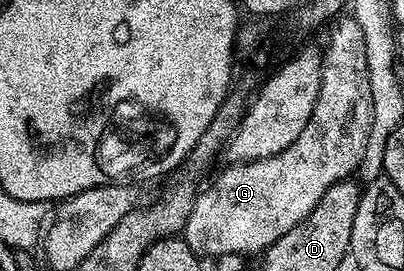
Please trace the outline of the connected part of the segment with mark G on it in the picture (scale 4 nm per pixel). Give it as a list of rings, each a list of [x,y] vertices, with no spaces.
[[[354,16],[346,17],[340,17],[330,27],[331,39],[325,49],[321,92],[317,96],[313,116],[309,116],[309,124],[305,124],[305,132],[301,132],[301,136],[297,136],[289,148],[275,156],[256,162],[228,165],[228,170],[208,190],[200,189],[196,193],[193,212],[189,212],[189,220],[182,233],[189,248],[196,254],[258,255],[281,236],[285,236],[289,228],[301,224],[301,220],[305,220],[305,216],[317,208],[317,200],[321,200],[321,196],[325,196],[325,192],[329,192],[335,182],[350,179],[358,171],[369,144],[369,128],[373,128],[373,92],[369,92],[369,64],[361,24],[357,24]]]

